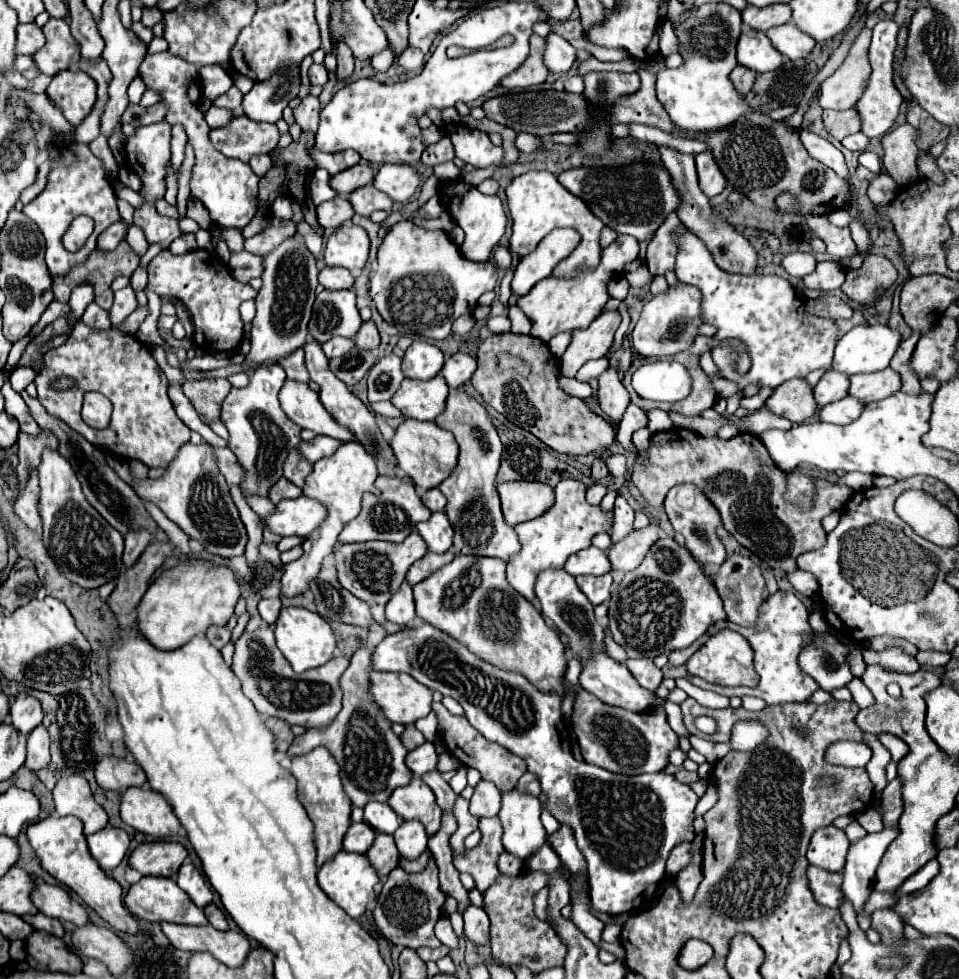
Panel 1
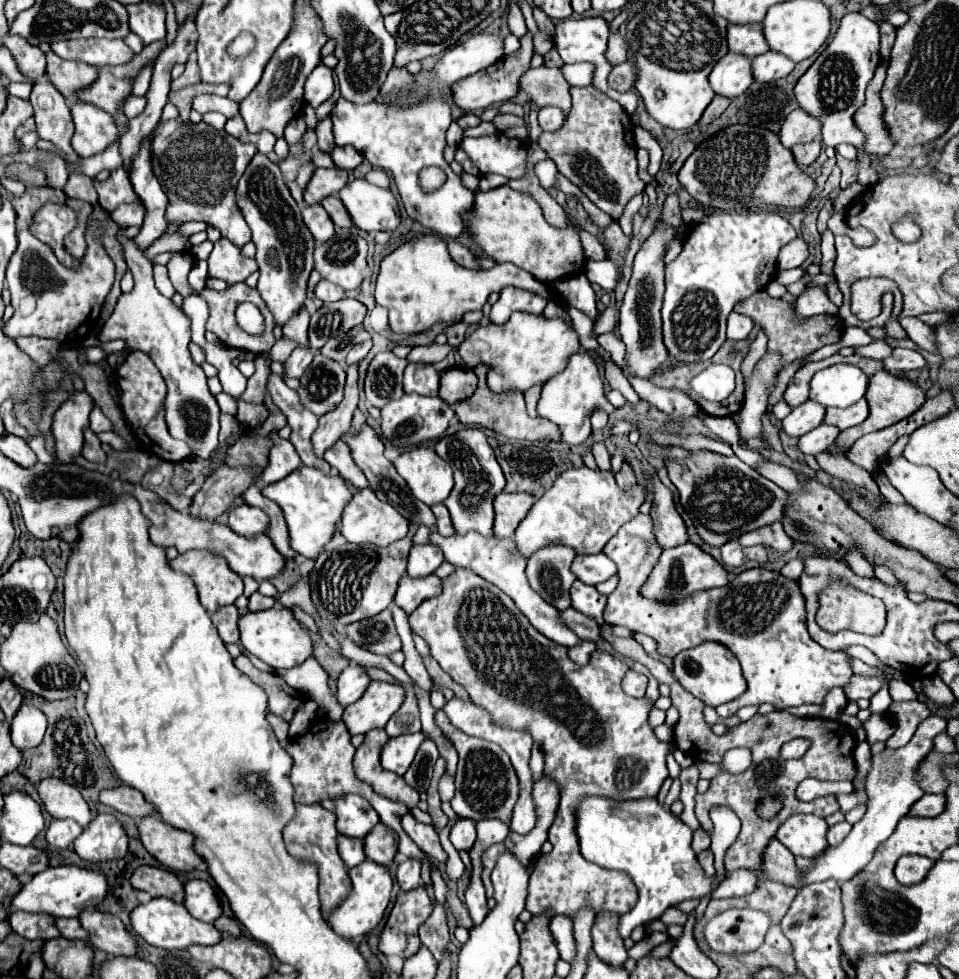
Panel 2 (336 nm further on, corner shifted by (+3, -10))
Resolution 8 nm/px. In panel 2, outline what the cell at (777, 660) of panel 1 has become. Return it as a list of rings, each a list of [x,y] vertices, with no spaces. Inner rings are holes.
[[[638,514],[634,516],[632,522],[624,524],[620,530],[634,530],[632,534],[624,534],[618,538],[616,548],[610,554],[610,560],[618,566],[618,588],[608,596],[608,604],[604,610],[604,620],[614,626],[624,626],[632,632],[642,632],[650,638],[656,640],[656,652],[660,656],[670,656],[674,658],[678,652],[694,648],[702,642],[720,642],[728,646],[734,656],[740,660],[744,668],[744,678],[748,682],[748,692],[738,696],[732,702],[726,702],[716,708],[716,712],[726,718],[734,716],[740,708],[750,706],[750,704],[764,704],[770,702],[778,710],[784,710],[788,706],[802,706],[802,704],[822,704],[824,696],[832,688],[844,688],[846,680],[854,674],[850,668],[850,656],[846,652],[830,652],[822,648],[820,644],[814,644],[810,640],[808,630],[806,630],[806,608],[804,608],[804,596],[794,580],[784,578],[778,572],[766,570],[766,568],[752,568],[736,574],[734,580],[730,580],[722,588],[712,588],[712,590],[702,590],[694,592],[680,602],[660,602],[660,600],[646,600],[640,596],[642,584],[648,580],[654,564],[658,562],[662,548],[654,540],[652,532],[652,518],[650,514]]]

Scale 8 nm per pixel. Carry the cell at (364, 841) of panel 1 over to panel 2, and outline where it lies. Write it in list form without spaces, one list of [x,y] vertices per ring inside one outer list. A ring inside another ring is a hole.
[[[338,836],[338,854],[344,860],[348,868],[358,866],[360,862],[366,860],[364,854],[364,842],[360,838],[350,838],[350,836]]]

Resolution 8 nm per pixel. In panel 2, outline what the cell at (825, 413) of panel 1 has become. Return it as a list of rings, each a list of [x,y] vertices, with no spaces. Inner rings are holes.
[[[820,424],[818,428],[814,428],[812,432],[804,434],[800,440],[798,440],[798,450],[802,454],[820,454],[820,452],[826,452],[826,448],[836,440],[838,436],[838,428],[830,426],[830,424]]]

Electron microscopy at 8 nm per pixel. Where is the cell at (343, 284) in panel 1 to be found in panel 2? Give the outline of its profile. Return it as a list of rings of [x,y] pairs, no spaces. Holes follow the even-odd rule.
[[[326,280],[318,282],[314,294],[322,302],[336,302],[336,300],[342,300],[344,298],[344,290],[340,286],[334,286],[332,282],[326,282]]]

